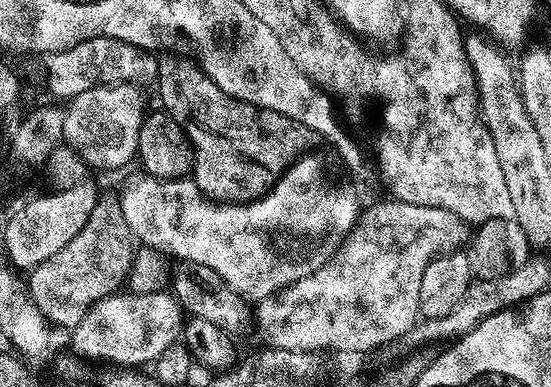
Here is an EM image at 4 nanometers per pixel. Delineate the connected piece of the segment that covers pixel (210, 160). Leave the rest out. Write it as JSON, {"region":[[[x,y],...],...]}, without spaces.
{"region":[[[163,63],[157,90],[165,105],[164,113],[177,121],[193,148],[193,181],[214,202],[243,202],[260,197],[273,185],[275,176],[319,142],[318,134],[307,124],[227,96],[195,64]]]}

